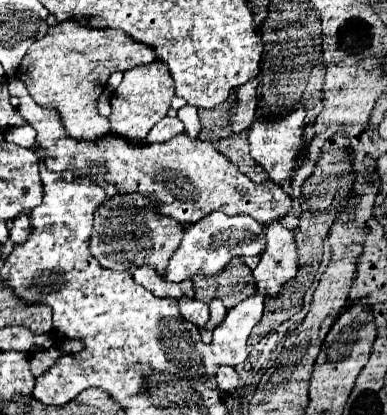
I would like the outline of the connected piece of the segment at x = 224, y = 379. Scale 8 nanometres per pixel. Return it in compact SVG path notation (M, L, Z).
M218 366L218 372L214 376L216 376L218 388L224 392L232 392L238 386L238 374L230 366Z

